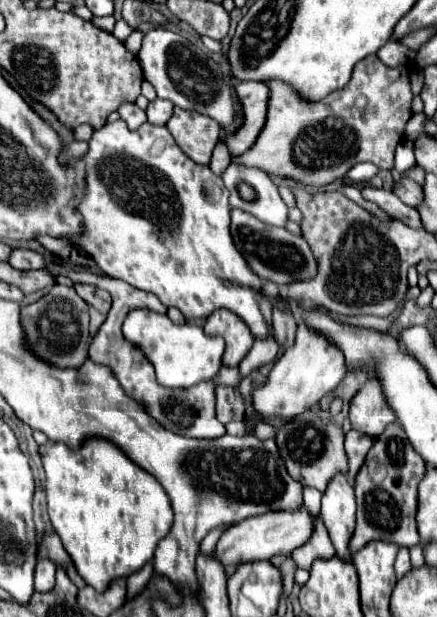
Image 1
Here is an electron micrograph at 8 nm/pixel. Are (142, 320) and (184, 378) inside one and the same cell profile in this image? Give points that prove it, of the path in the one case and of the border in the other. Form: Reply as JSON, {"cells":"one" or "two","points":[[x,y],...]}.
{"cells":"one","points":[[168,339]]}

